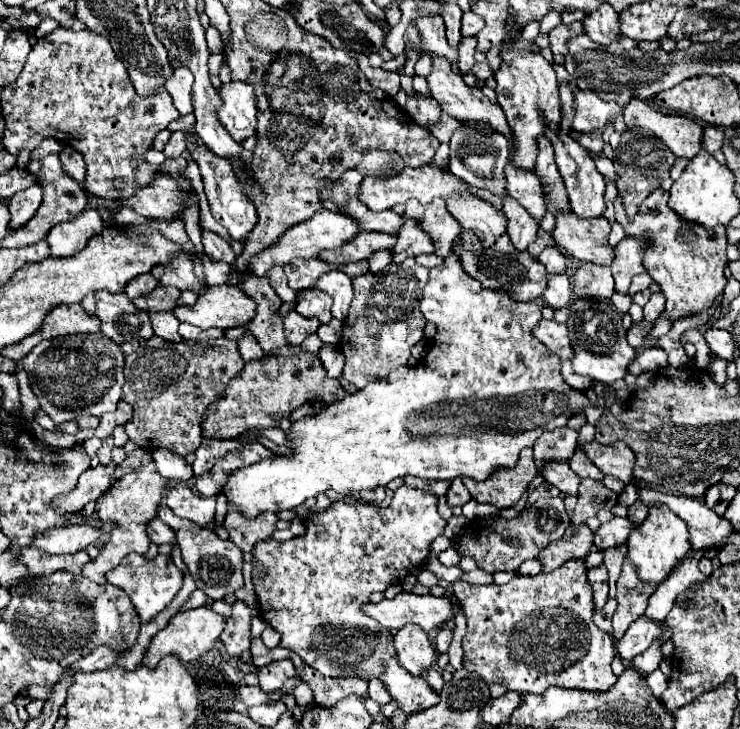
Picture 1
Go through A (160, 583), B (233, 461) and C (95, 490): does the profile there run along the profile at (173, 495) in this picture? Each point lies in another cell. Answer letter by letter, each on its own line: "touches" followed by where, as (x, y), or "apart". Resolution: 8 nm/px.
A: apart
B: touches (207, 497)
C: apart

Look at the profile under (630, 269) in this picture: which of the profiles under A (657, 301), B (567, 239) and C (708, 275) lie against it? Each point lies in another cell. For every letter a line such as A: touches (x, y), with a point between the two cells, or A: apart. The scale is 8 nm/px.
A: apart
B: touches (614, 257)
C: touches (646, 249)

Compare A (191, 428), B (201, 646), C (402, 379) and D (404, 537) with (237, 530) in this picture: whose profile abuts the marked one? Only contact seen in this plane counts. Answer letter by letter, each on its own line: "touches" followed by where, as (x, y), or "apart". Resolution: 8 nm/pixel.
A: apart
B: apart
C: touches (256, 515)
D: touches (258, 541)

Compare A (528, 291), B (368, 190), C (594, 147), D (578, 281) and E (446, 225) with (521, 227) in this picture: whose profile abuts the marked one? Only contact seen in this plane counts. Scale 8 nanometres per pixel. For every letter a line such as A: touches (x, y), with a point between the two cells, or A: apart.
A: touches (513, 244)
B: touches (506, 219)
C: apart
D: apart
E: apart

